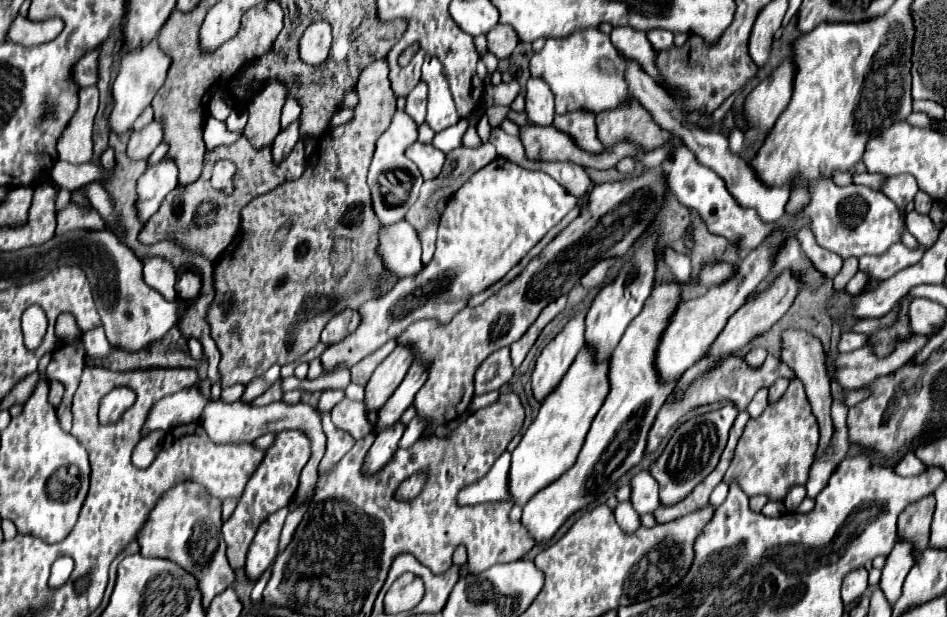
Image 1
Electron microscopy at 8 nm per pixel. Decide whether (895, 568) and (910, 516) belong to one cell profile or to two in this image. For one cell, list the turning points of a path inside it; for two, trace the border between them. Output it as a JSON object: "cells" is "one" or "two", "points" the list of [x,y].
{"cells":"two","points":[[899,539],[905,540],[906,542],[911,542],[914,545],[916,556]]}

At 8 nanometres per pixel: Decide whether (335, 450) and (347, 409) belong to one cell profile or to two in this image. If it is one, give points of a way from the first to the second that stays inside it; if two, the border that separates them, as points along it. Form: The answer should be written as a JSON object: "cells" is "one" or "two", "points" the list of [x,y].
{"cells":"two","points":[[331,413],[332,422],[338,428],[340,428],[340,430],[345,430],[346,432],[349,432],[355,441]]}

